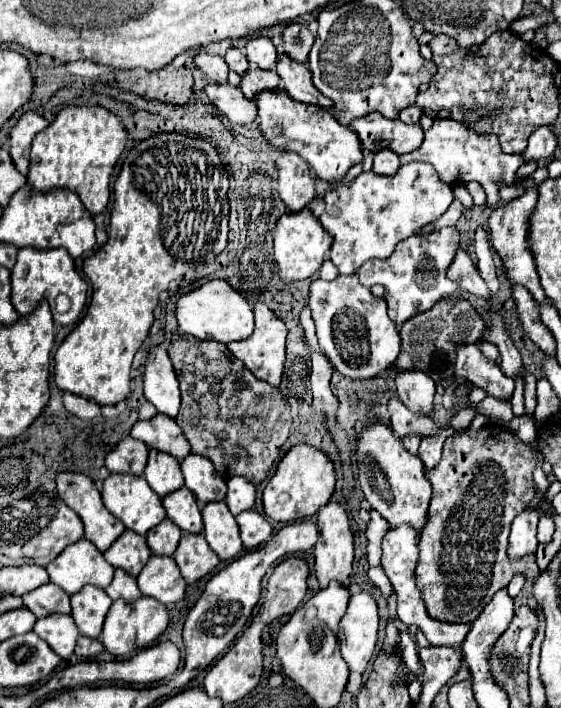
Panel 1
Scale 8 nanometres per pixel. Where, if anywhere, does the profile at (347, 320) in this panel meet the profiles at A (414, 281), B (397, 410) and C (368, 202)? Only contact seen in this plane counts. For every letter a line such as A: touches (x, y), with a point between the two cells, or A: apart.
A: touches (387, 312)
B: apart
C: touches (347, 274)

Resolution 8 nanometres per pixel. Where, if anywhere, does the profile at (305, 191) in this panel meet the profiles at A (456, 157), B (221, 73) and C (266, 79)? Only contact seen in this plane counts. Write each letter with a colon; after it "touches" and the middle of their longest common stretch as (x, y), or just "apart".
A: apart
B: apart
C: apart

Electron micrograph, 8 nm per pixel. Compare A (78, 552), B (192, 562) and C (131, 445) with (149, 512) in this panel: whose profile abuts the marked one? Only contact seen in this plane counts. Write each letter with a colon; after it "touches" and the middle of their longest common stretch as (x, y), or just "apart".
A: apart
B: apart
C: touches (127, 473)

